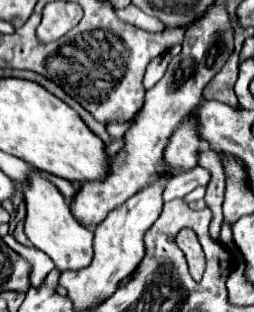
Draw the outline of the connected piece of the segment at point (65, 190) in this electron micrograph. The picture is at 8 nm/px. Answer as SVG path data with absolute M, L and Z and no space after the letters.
M44 175L46 179L52 179L54 185L58 185L58 191L66 197L66 201L70 201L70 197L74 195L74 189L78 189L78 183L72 183L72 181L66 181L66 179L60 179L60 177L50 177L50 175Z

